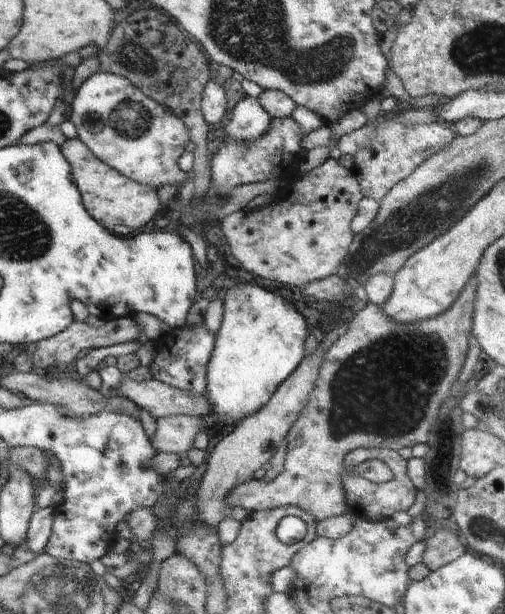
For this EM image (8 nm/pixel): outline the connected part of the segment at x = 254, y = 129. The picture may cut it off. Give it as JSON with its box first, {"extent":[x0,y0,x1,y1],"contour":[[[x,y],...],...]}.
{"extent":[224,96,272,141],"contour":[[[245,96],[231,110],[232,118],[224,128],[226,138],[253,141],[269,129],[272,117],[264,110],[256,97]]]}

